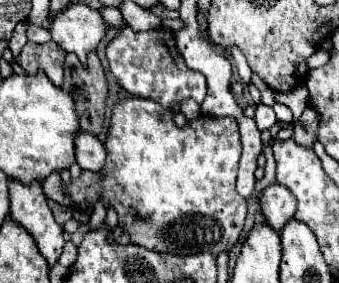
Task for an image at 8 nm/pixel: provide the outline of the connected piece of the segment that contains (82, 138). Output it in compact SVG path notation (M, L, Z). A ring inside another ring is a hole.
M77 131L75 133L75 159L81 169L99 171L105 163L105 147L99 141L99 137L93 137L91 133Z

